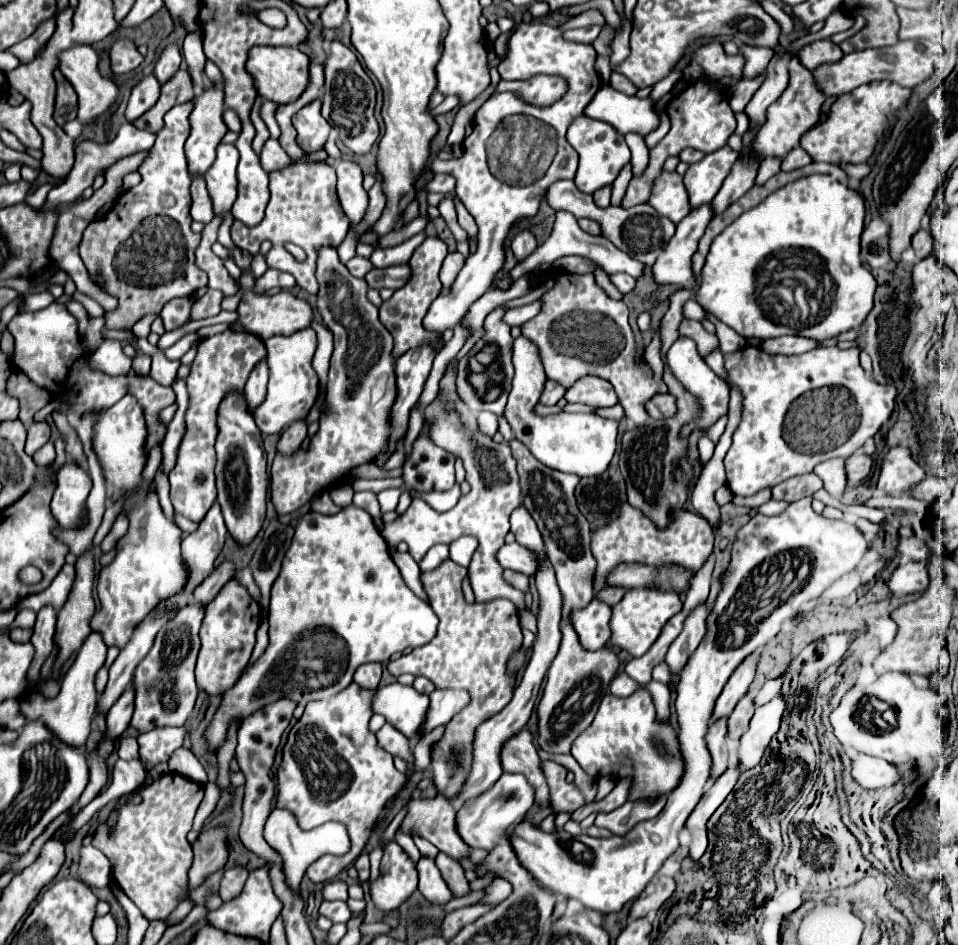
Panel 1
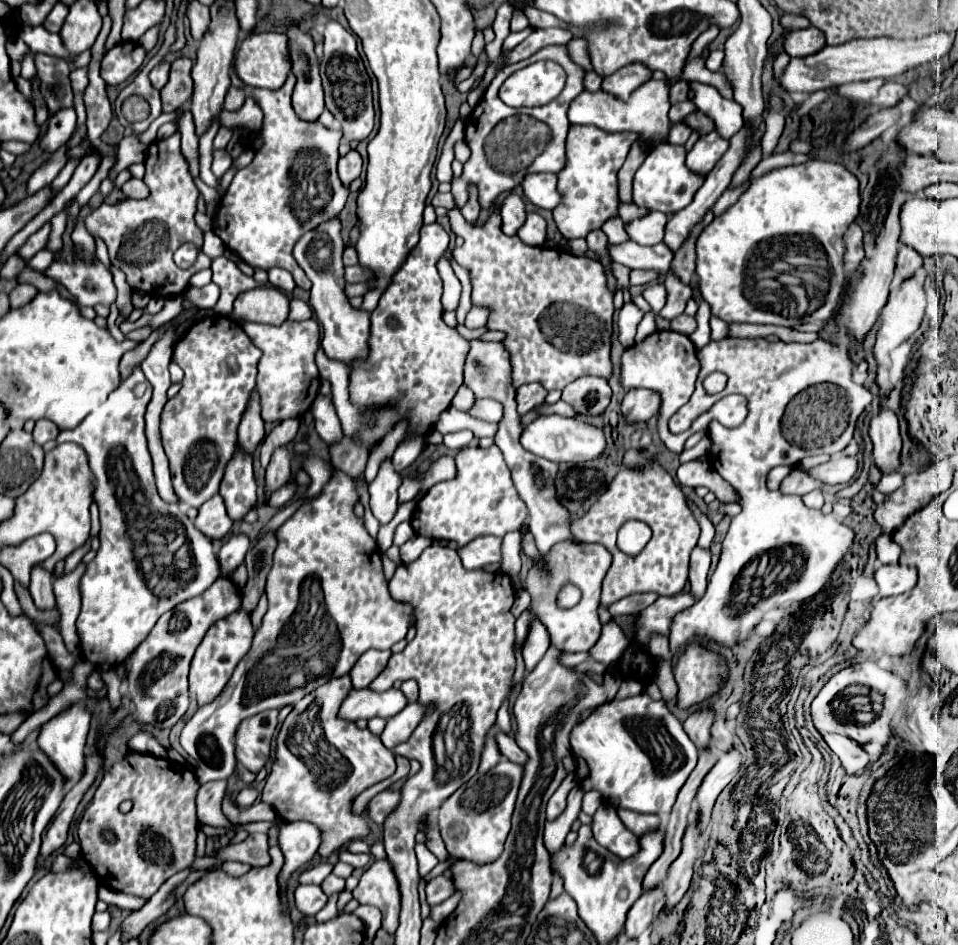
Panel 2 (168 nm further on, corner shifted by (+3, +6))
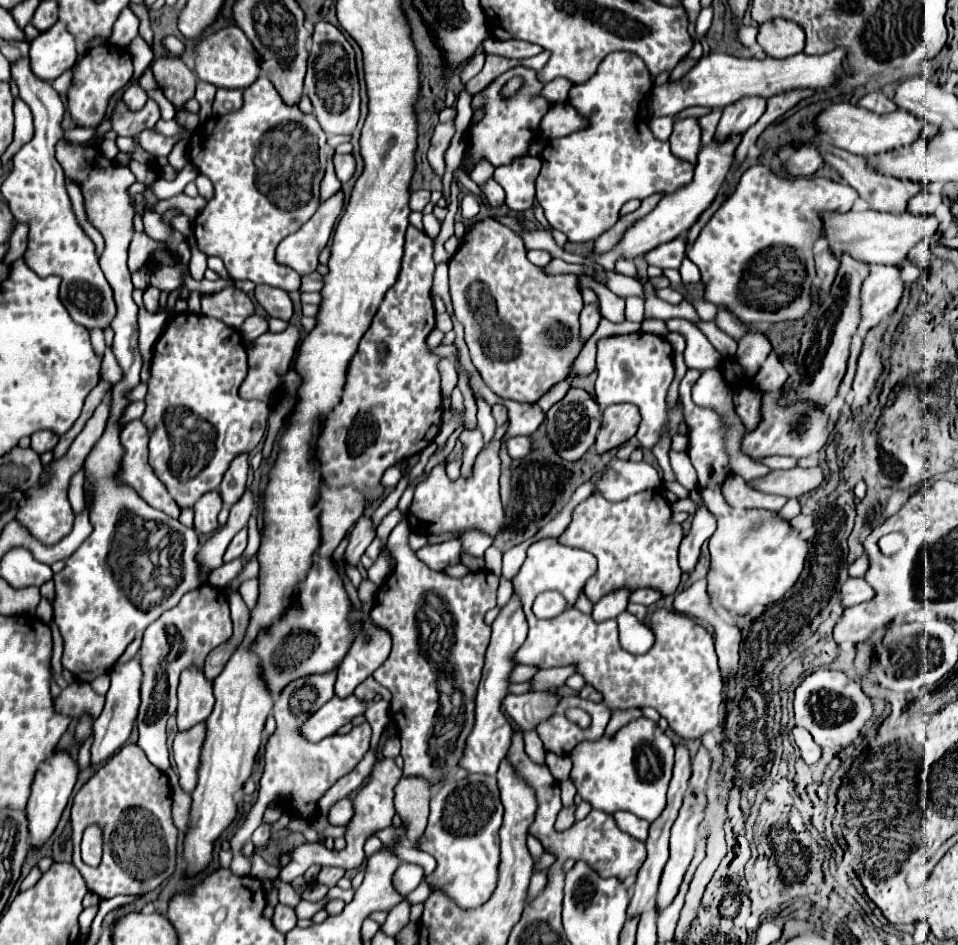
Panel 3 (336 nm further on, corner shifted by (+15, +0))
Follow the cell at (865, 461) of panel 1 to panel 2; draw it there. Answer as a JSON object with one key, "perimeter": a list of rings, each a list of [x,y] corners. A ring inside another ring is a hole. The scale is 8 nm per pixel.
{"perimeter":[[[831,455],[831,459],[823,465],[817,465],[809,469],[807,473],[825,483],[825,485],[837,485],[837,483],[849,483],[855,477],[857,471],[857,459],[845,457],[845,455]]]}

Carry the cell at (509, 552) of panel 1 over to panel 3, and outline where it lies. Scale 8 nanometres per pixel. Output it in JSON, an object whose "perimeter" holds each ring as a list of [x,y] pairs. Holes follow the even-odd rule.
{"perimeter":[[[457,539],[439,543],[439,545],[427,545],[417,551],[417,557],[425,565],[437,571],[445,571],[447,567],[461,563],[461,555],[463,555],[463,547],[461,547],[461,541]]]}

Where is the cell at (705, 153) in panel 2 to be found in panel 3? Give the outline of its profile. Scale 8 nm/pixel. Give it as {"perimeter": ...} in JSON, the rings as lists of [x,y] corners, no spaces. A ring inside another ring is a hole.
{"perimeter":[[[689,117],[689,119],[677,121],[669,143],[671,143],[671,151],[675,157],[695,165],[697,151],[701,151],[701,129],[697,125],[697,119]]]}

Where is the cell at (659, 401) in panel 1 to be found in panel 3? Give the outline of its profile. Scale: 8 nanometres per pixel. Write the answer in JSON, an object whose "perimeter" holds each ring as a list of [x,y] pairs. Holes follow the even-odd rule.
{"perimeter":[[[611,405],[603,411],[601,431],[595,441],[597,453],[605,453],[627,443],[637,433],[637,423],[641,423],[641,415],[633,405]]]}

